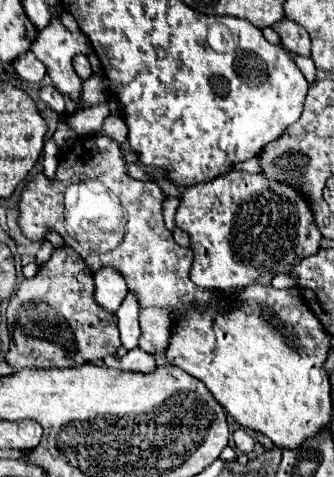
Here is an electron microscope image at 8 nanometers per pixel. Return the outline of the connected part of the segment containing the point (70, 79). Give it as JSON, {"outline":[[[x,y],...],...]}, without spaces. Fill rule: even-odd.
{"outline":[[[55,18],[47,28],[39,30],[37,40],[33,40],[33,44],[31,44],[31,52],[47,66],[47,74],[51,76],[53,86],[55,86],[59,92],[67,94],[67,96],[77,104],[77,108],[81,108],[81,88],[83,88],[83,80],[79,80],[77,72],[75,72],[73,66],[71,66],[71,60],[73,60],[75,54],[85,54],[85,56],[89,56],[89,54],[93,52],[91,42],[87,40],[87,36],[80,30],[77,32],[69,32],[69,30],[61,24],[61,20]]]}

